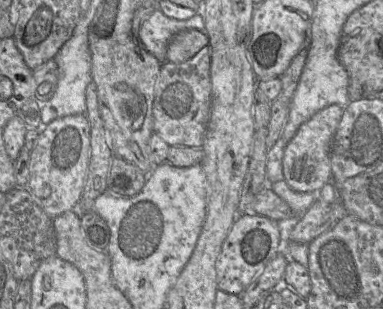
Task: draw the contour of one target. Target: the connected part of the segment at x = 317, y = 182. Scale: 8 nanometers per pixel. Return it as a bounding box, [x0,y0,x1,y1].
[282,105,344,192]

